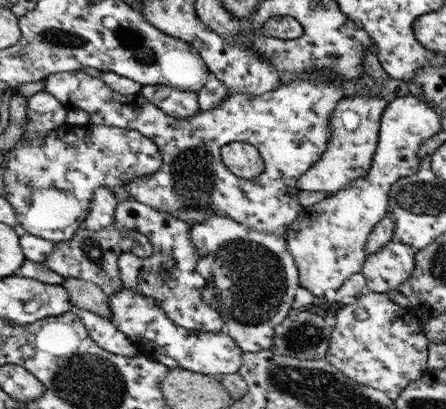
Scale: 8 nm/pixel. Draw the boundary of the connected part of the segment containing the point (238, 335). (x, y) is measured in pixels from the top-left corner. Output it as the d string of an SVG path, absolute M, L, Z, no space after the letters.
M214 211L207 219L191 226L193 244L201 254L197 271L207 281L203 292L204 300L224 318L224 333L231 336L243 352L269 349L275 342L276 327L288 318L295 290L300 283L297 282L298 266L295 257L288 249L288 237L285 234L250 229L229 215Z

